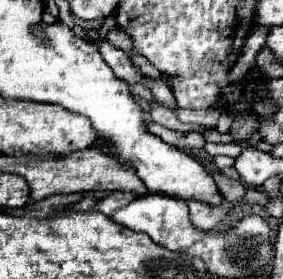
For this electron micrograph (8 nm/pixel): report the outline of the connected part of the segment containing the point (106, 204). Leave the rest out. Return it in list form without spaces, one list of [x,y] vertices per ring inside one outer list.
[[[110,193],[110,195],[106,195],[100,203],[98,203],[98,211],[102,211],[102,213],[106,213],[106,215],[112,215],[114,211],[118,211],[118,209],[124,209],[128,203],[132,203],[134,199],[138,199],[140,195],[134,195],[134,193]]]

